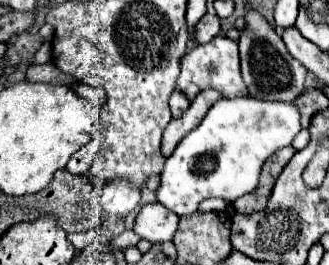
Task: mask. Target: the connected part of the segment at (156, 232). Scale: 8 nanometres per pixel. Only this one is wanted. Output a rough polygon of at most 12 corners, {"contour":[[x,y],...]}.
{"contour":[[162,204],[138,212],[134,232],[156,244],[172,240],[178,216]]}

